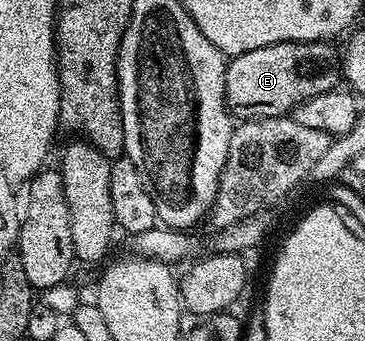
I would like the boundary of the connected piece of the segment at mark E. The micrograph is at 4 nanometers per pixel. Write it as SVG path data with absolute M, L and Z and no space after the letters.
M281 42L233 55L226 63L226 105L231 115L238 120L281 118L304 100L335 89L339 71L322 70L314 50L308 42Z

